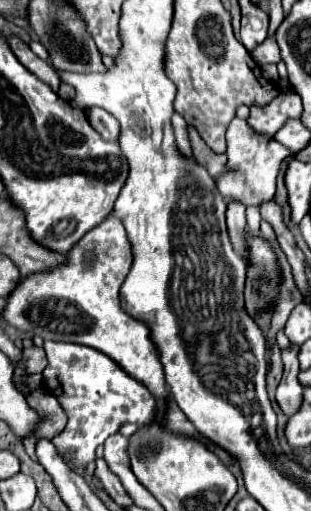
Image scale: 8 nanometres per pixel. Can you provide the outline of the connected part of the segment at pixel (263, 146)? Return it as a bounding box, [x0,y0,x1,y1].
[216,118,292,206]

